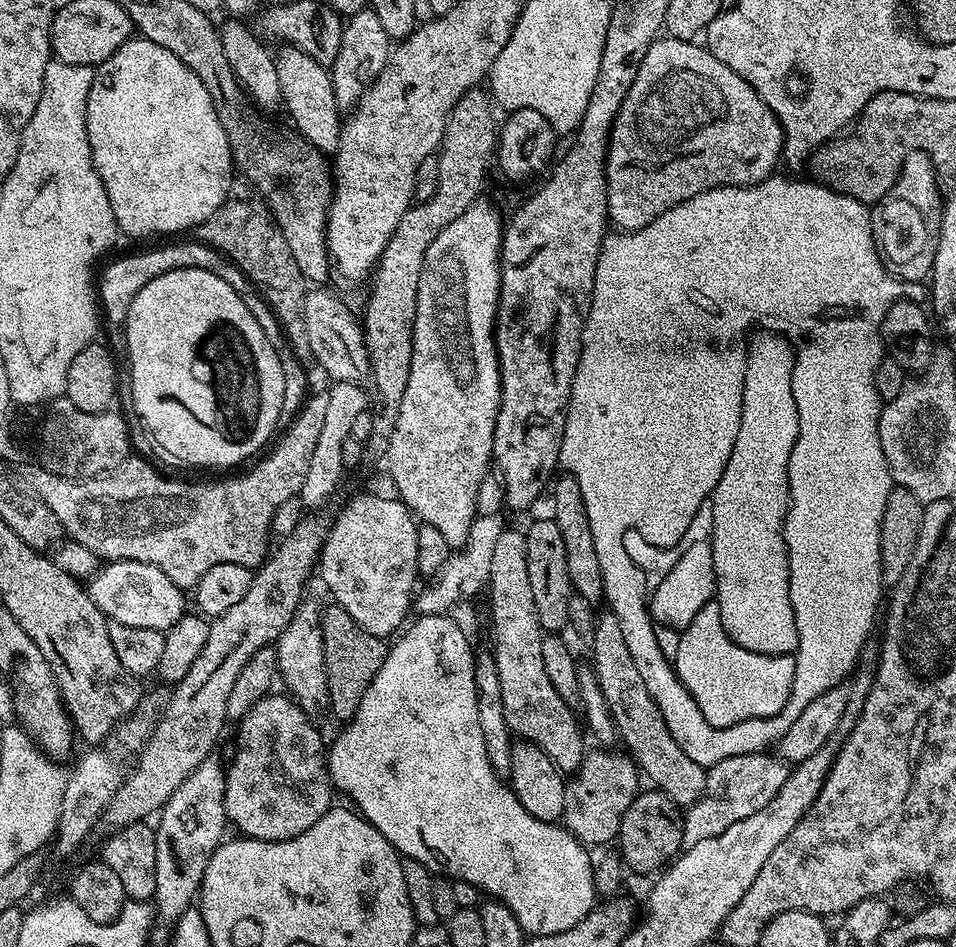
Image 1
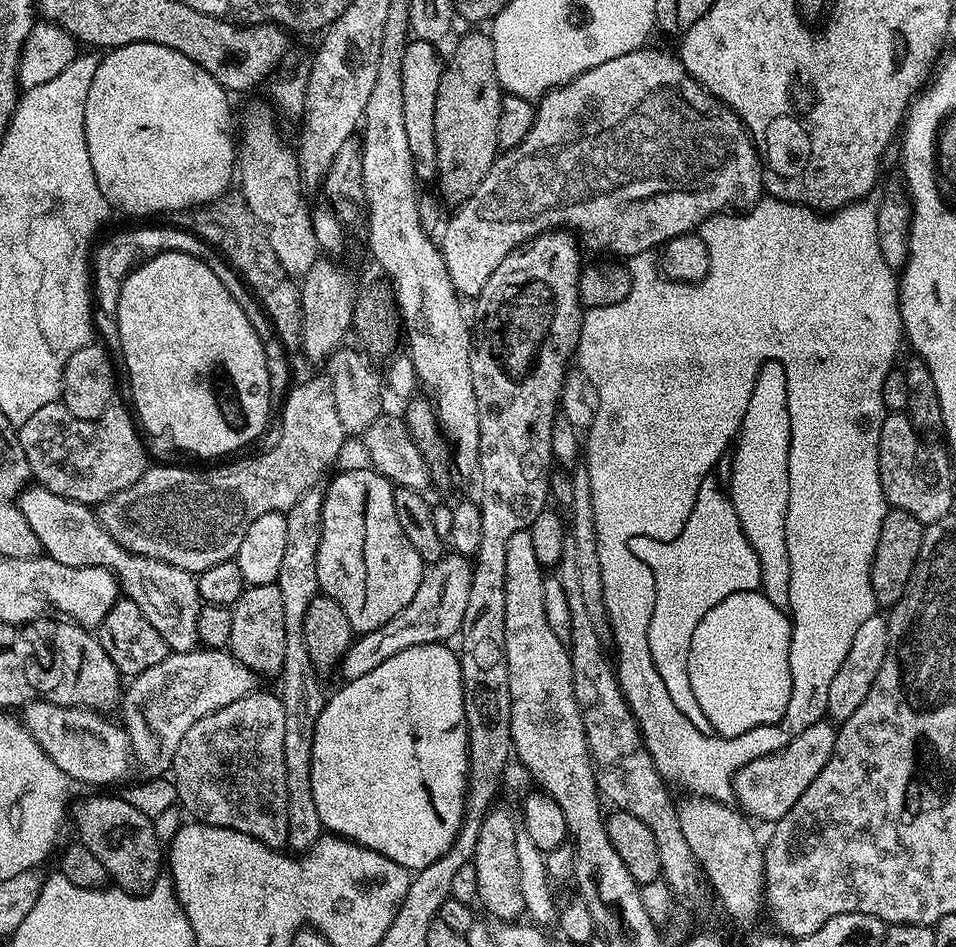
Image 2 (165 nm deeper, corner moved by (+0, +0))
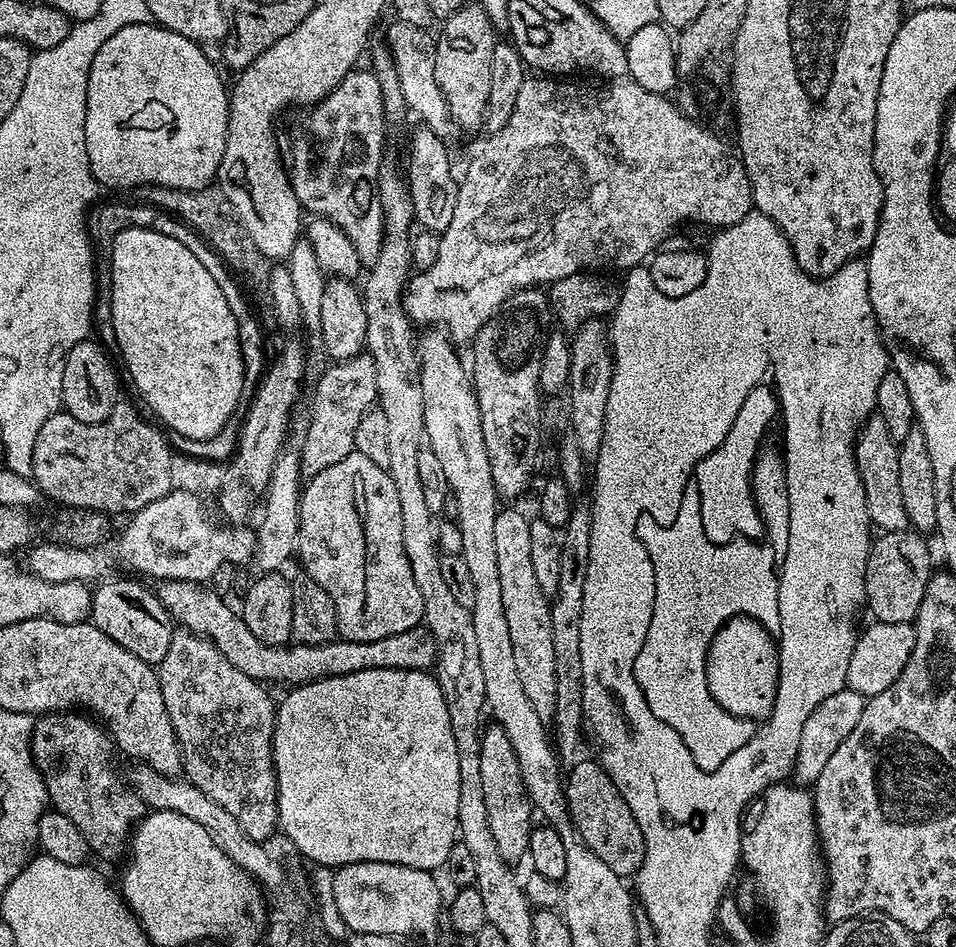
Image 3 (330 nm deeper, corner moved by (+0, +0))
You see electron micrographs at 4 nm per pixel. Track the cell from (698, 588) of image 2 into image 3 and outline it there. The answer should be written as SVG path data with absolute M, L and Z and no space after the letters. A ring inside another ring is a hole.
M695 486L684 491L682 507L671 518L673 520L669 524L646 522L638 526L638 534L652 563L654 614L650 618L646 642L636 659L636 681L654 716L679 734L700 769L713 772L726 762L726 758L730 758L730 754L734 754L734 750L742 750L742 746L754 738L758 724L755 720L728 713L715 701L707 684L708 651L716 632L736 616L748 616L769 630L779 629L778 557L767 543L760 540L731 540L729 544L710 542L702 526L700 499Z

